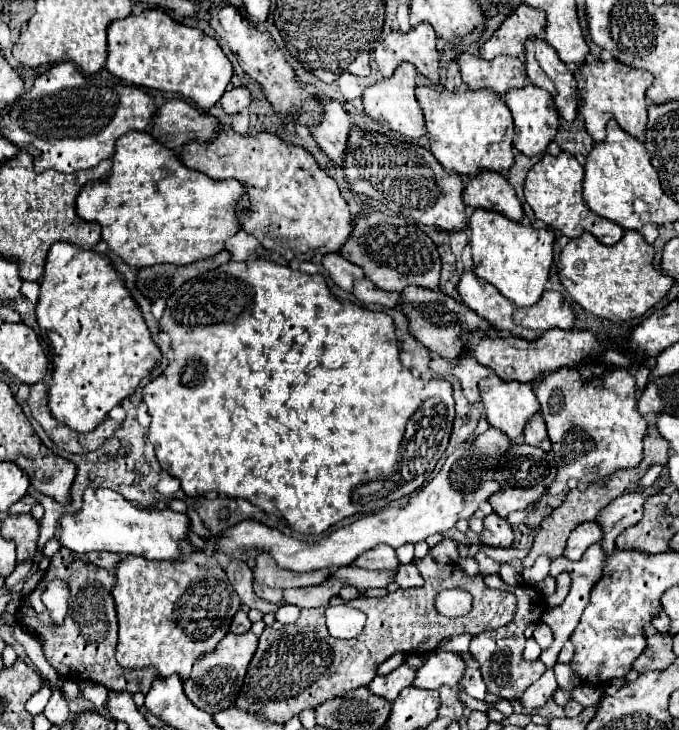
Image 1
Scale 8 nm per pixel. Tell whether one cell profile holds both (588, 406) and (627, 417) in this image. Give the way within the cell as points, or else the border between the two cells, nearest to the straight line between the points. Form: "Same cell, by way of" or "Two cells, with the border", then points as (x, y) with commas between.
Same cell, by way of (624, 420)

